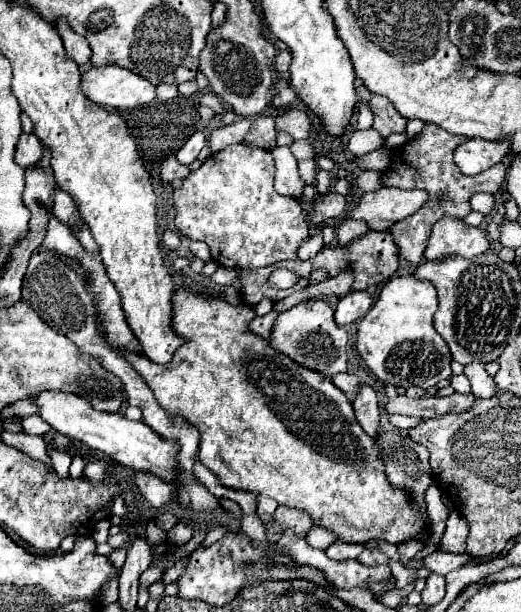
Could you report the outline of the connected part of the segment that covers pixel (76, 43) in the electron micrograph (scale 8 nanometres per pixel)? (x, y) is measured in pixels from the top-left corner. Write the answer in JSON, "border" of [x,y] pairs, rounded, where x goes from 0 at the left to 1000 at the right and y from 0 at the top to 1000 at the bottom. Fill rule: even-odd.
{"border":[[[109,29],[102,39],[106,39],[106,46],[109,46],[109,52],[113,52],[117,65],[121,65],[121,75],[125,75],[125,82],[129,82],[129,92],[140,95],[152,108],[171,105],[171,98],[175,98],[175,78],[171,78],[171,72],[163,69],[163,62],[155,62],[152,56],[144,56],[144,52],[132,46],[132,39],[125,39],[125,36],[113,33],[113,29]]]}

